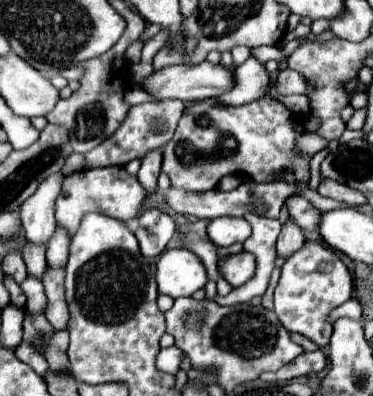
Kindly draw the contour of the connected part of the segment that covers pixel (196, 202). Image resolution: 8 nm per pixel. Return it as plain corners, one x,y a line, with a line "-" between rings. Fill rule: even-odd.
244,182
240,184
236,190
230,192
222,192
222,190
208,190
208,192
186,192
186,190
178,190
178,188
170,188
166,194
166,202
180,214
192,214
198,218
220,218
220,216
236,216
242,218
246,214
258,214
258,216
266,216
266,218
278,218
278,212
284,206
284,200
290,196
302,196
306,198
314,208
318,208
320,212
326,210
336,210
336,208
352,208
344,202
338,200
330,200
320,196
316,190
310,190
308,186
300,186
298,182
268,182
268,184
256,184
256,182

